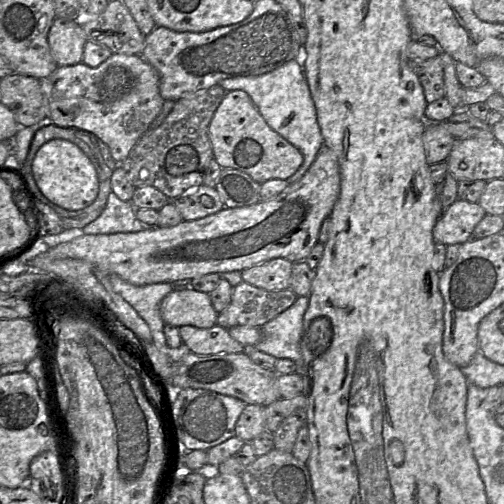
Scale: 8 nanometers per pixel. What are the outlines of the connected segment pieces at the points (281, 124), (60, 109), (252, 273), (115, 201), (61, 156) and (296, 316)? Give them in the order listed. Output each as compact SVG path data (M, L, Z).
M302 58L293 59L262 75L226 78L220 81L219 85L227 92L236 89L245 91L267 124L301 151L304 156L302 165L286 179L289 184L300 180L324 146L315 103L303 71Z
M112 53L107 60L94 68L82 62L58 66L44 80L44 94L48 103L47 121L60 127L74 127L93 133L109 147L113 159L121 163L162 110L165 100L160 95L159 83L157 71L138 54Z
M274 258L242 270L242 279L265 290L288 289L293 264L285 258Z
M110 192L108 195L107 203L100 214L98 218L96 218L94 221L91 223L87 224L82 228L84 234L112 234L112 233L118 233L118 232L138 232L141 230L144 230L148 227L154 227L154 226L148 226L142 221L140 221L135 214L135 207L130 201L122 201L117 197L117 195L114 192Z
M53 139L43 144L32 161L31 173L40 192L66 210L82 210L97 197L99 181L94 165L76 144L68 140Z
M298 296L288 309L265 323L261 328L262 338L255 349L277 359L288 358L295 362L296 371L304 375L304 360L301 352L303 318L309 305L309 296Z

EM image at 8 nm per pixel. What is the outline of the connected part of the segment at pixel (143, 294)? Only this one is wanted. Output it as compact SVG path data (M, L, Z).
M109 275L114 292L127 301L147 323L159 349L167 349L164 321L160 315L160 303L174 285L168 282L133 285L117 275Z

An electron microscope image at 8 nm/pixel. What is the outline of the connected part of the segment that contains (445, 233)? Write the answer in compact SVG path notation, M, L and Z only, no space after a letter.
M456 200L437 220L433 228L436 243L446 245L463 244L472 238L473 231L485 217L480 204L467 200Z

